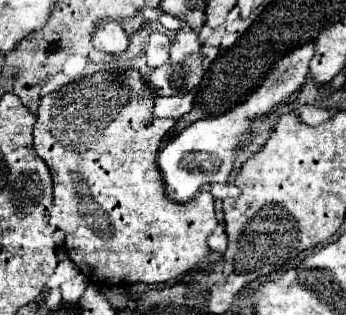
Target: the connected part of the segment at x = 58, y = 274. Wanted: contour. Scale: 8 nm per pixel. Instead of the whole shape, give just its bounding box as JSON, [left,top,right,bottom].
[44,259,77,292]

